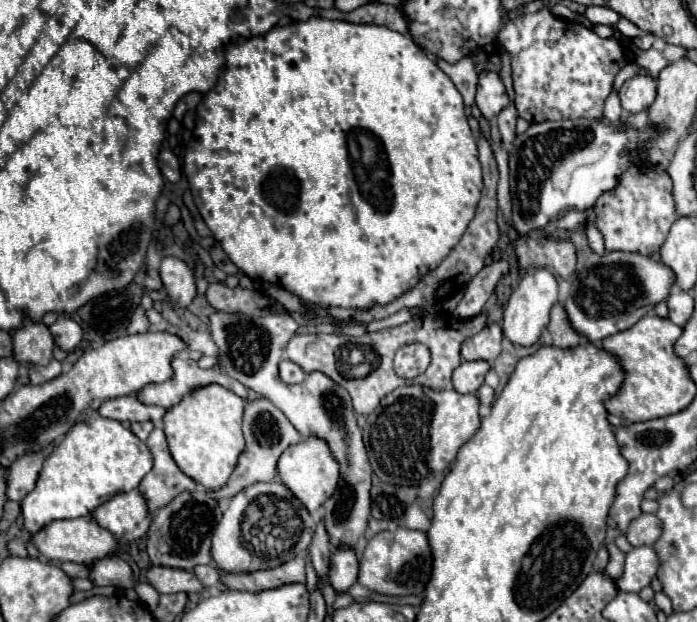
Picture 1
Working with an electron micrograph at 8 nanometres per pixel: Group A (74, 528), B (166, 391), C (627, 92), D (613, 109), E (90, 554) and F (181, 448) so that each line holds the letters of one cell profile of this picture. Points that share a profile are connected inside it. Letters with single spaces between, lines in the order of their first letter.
A E
B
C
D
F

